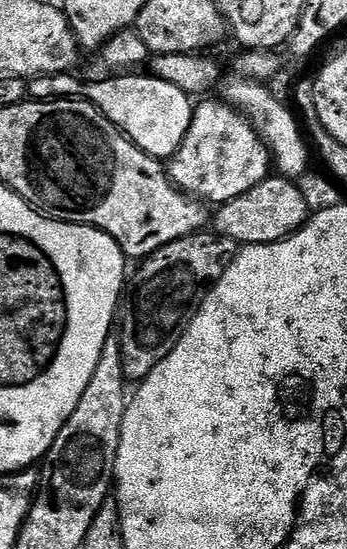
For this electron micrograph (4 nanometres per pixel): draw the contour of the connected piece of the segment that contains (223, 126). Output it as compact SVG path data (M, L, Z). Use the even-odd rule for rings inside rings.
M205 99L193 109L193 120L181 142L181 148L168 160L169 182L187 195L194 196L206 204L220 205L235 197L243 197L247 189L255 189L264 179L270 178L272 158L263 140L254 130L248 118L232 105L217 99Z

